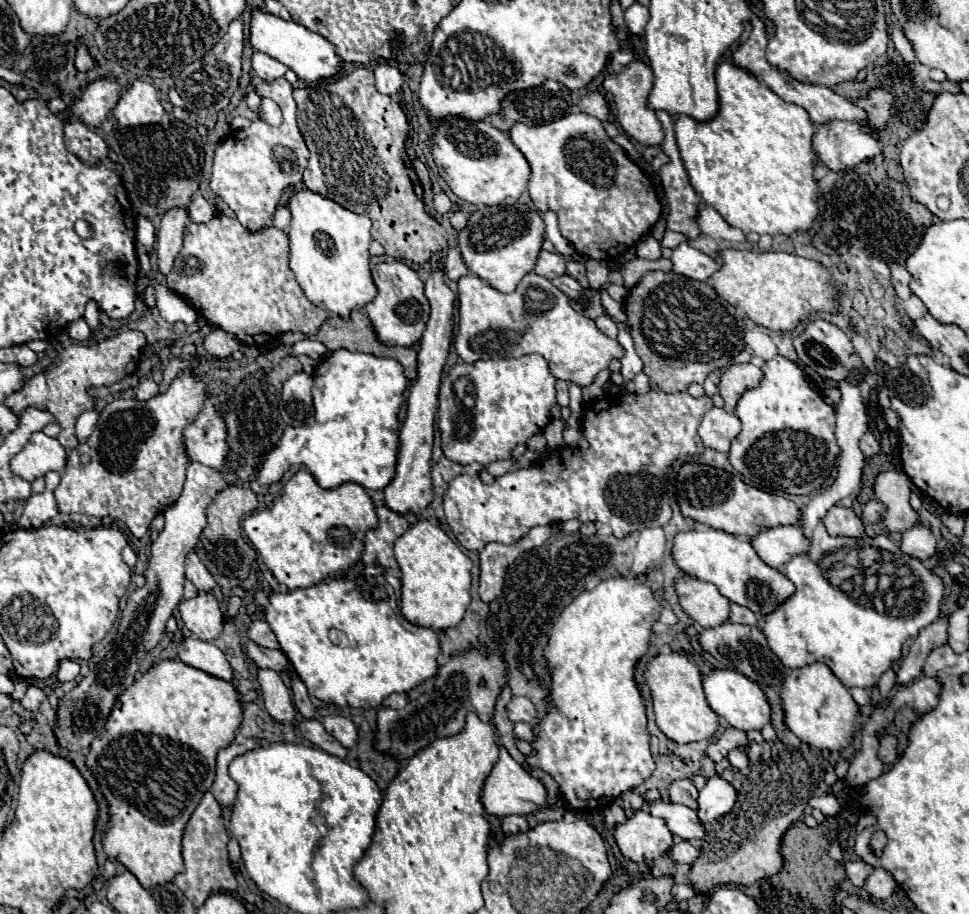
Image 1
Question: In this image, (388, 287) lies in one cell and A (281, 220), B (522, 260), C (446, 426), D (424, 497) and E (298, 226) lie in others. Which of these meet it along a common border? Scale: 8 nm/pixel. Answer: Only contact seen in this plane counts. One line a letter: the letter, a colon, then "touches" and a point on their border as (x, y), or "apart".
A: apart
B: apart
C: apart
D: touches (429, 311)
E: touches (375, 286)

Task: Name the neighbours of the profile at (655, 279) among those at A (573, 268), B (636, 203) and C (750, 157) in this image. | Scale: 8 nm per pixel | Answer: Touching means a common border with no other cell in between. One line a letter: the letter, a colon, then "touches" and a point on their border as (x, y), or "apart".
A: apart
B: apart
C: apart

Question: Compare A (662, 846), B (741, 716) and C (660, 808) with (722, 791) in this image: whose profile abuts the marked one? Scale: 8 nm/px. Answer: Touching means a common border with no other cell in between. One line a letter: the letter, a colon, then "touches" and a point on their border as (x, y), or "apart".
A: apart
B: apart
C: touches (699, 819)

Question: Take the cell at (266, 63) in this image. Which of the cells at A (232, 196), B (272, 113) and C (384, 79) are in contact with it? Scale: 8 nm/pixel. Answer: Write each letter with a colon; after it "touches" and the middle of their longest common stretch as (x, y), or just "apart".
A: touches (272, 80)
B: apart
C: apart

